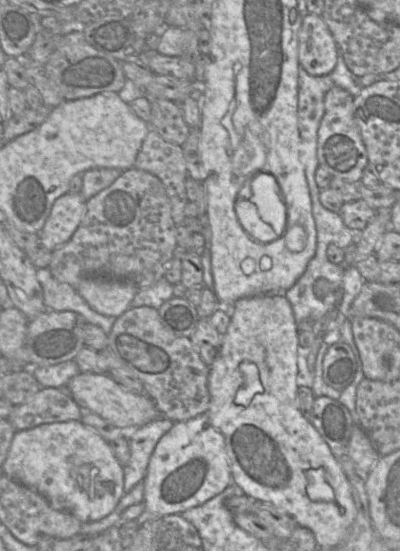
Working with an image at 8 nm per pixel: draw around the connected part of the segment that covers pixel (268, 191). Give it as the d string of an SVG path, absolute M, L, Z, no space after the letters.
M259 172L251 180L252 196L250 200L256 207L261 219L266 225L274 224L267 214L266 209L282 207L280 196L282 191L276 178L266 172Z

